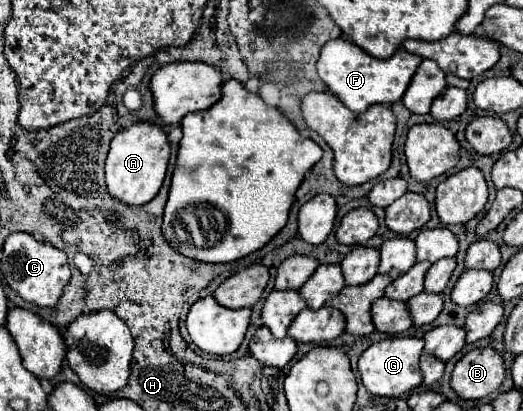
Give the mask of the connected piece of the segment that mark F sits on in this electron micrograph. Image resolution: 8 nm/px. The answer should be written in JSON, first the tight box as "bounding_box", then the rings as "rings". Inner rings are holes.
{"bounding_box":[317,38,421,112],"rings":[[[339,38],[329,40],[319,56],[317,72],[321,80],[327,84],[327,88],[351,110],[365,112],[373,104],[393,104],[399,102],[415,74],[415,70],[421,64],[421,56],[415,56],[405,50],[397,50],[395,56],[387,60],[379,60],[369,56],[365,50],[361,50],[357,44]]]}

